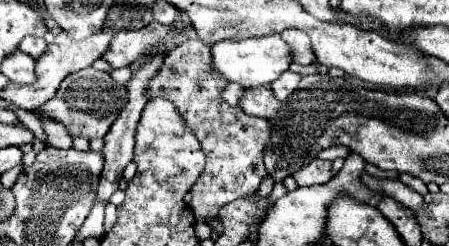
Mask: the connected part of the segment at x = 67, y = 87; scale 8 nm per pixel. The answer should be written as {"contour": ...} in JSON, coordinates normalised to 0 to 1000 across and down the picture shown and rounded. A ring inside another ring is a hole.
{"contour":[[[194,272],[176,297],[158,297],[154,313],[145,313],[140,337],[131,346],[122,394],[109,402],[105,419],[96,419],[87,459],[96,476],[140,500],[149,516],[149,541],[158,541],[158,557],[212,565],[212,557],[229,557],[243,533],[256,476],[265,467],[265,443],[278,419],[283,419],[278,354],[261,354],[261,329],[252,329],[243,313],[243,297]]]}

